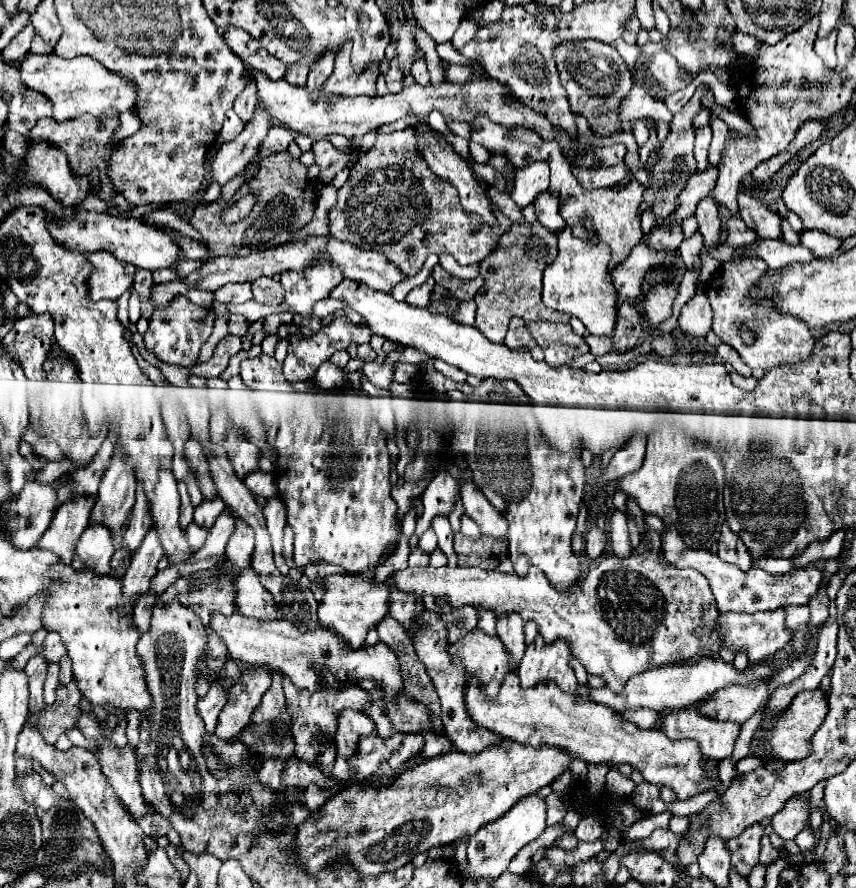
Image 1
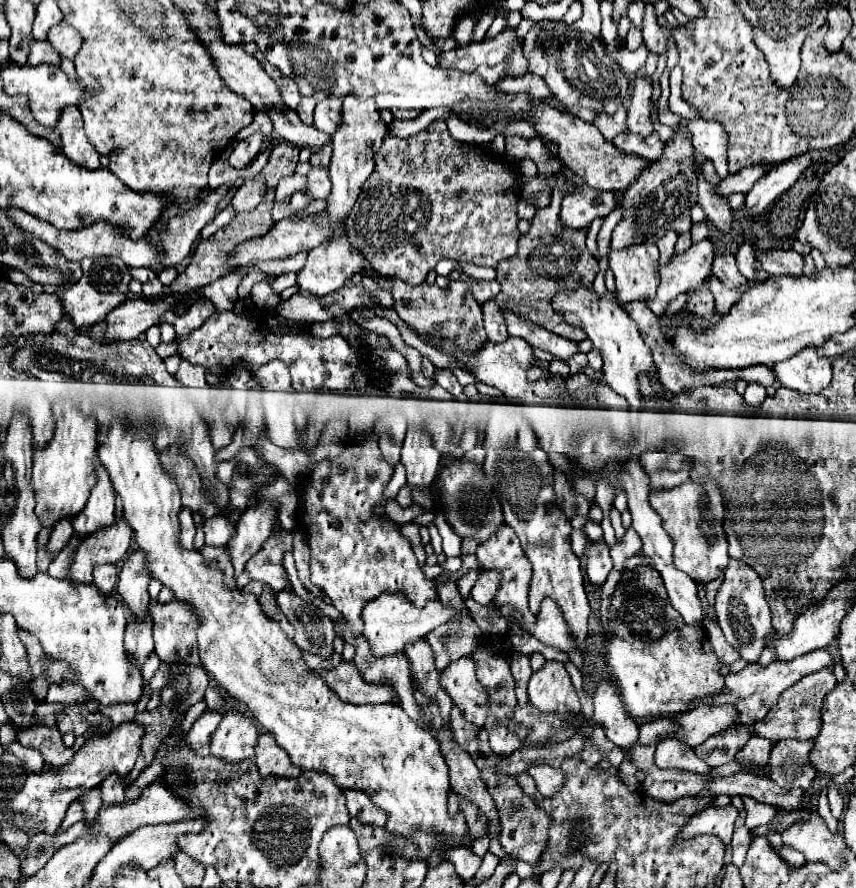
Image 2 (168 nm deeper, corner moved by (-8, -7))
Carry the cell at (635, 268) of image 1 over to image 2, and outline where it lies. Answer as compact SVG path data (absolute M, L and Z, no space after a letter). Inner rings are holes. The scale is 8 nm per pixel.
M711 239L693 243L691 249L683 255L675 255L669 265L661 265L661 283L655 299L649 299L647 305L655 315L663 315L669 301L679 293L699 287L711 273L711 263L715 255L715 243Z

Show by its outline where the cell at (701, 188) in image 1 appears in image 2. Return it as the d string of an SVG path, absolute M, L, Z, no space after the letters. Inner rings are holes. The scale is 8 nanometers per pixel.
M769 163L769 165L753 165L753 167L745 167L735 175L729 175L727 179L723 179L717 187L717 193L723 197L729 197L731 193L743 193L747 195L753 187L753 183L757 183L757 179L761 179L763 175L767 175L777 163Z

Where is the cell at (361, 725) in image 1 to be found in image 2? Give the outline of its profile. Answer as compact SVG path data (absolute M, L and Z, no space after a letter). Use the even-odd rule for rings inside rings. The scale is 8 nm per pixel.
M347 789L345 791L345 799L347 799L347 809L349 813L359 819L359 823L363 825L371 825L371 827L385 827L385 811L381 807L377 807L367 791L359 791L359 789Z

